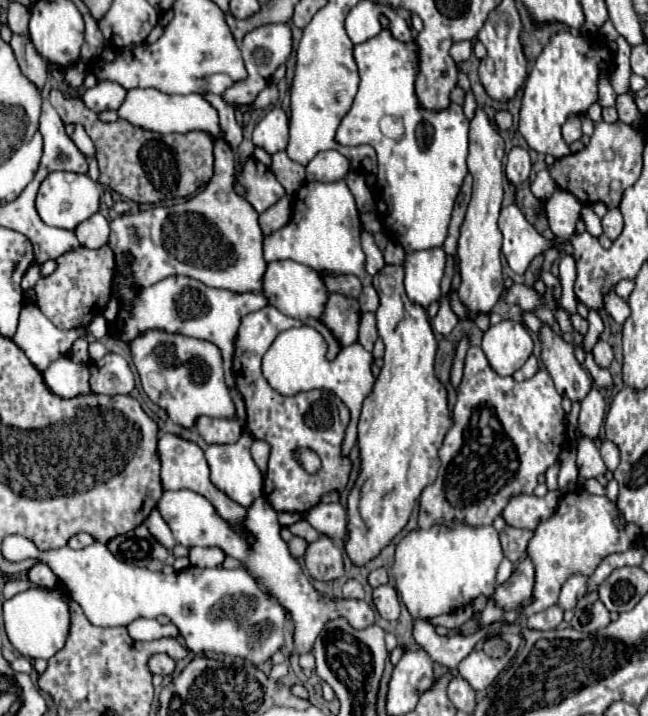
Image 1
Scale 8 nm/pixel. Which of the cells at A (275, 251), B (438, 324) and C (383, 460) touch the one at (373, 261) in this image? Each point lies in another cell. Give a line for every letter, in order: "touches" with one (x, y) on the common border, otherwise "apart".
A: touches (364, 253)
B: apart
C: touches (379, 270)

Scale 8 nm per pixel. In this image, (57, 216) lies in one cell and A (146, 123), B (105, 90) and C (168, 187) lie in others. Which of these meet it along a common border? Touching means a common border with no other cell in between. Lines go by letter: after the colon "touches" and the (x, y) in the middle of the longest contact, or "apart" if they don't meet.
A: apart
B: apart
C: touches (101, 184)

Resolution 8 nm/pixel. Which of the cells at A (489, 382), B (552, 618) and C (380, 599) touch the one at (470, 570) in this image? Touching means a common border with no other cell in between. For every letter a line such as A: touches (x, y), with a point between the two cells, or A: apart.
A: touches (455, 522)
B: apart
C: touches (397, 593)

